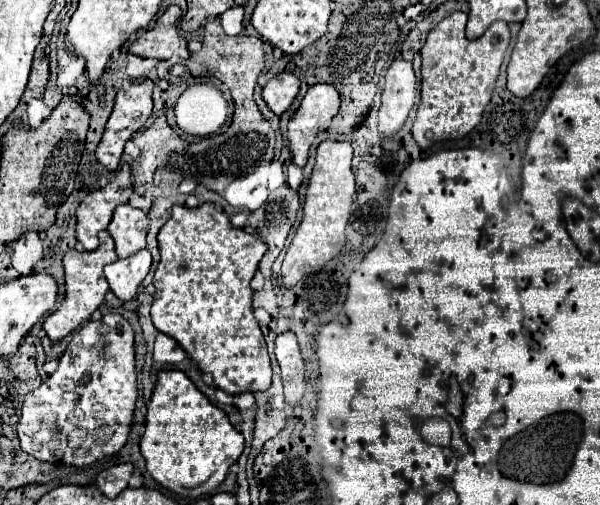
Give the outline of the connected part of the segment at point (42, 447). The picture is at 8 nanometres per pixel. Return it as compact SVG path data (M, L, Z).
M104 314L100 320L88 320L72 338L66 352L60 358L60 366L46 382L30 392L22 406L18 422L20 446L26 454L42 462L64 462L74 466L86 466L102 456L118 452L130 432L132 414L136 408L138 384L134 368L134 330L120 314Z

